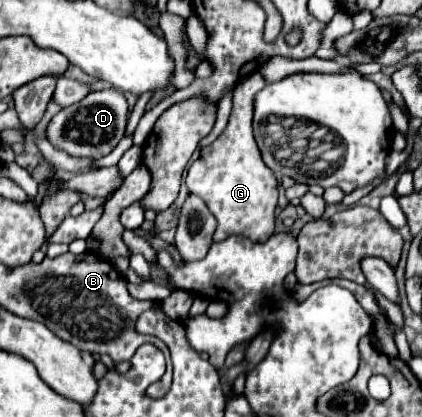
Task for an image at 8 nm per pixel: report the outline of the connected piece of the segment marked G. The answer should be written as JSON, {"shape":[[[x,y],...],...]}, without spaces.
{"shape":[[[254,71],[236,83],[228,127],[212,145],[200,149],[200,157],[190,165],[186,175],[188,191],[192,195],[200,195],[218,221],[214,241],[228,239],[230,235],[244,235],[254,243],[264,243],[268,235],[274,233],[278,181],[274,173],[262,163],[260,151],[252,135],[254,95],[266,85],[268,81],[260,71]]]}

